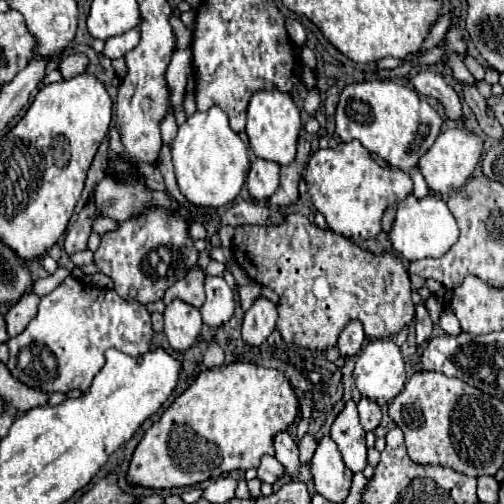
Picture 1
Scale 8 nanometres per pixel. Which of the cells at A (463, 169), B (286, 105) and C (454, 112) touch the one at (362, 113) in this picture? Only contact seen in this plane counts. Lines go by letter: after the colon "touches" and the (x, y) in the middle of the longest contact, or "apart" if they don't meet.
A: touches (429, 149)
B: apart
C: touches (413, 88)

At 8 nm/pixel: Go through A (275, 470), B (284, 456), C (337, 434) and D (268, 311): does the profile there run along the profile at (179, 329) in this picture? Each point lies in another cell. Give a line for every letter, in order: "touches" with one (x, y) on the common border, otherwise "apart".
A: apart
B: apart
C: apart
D: apart

